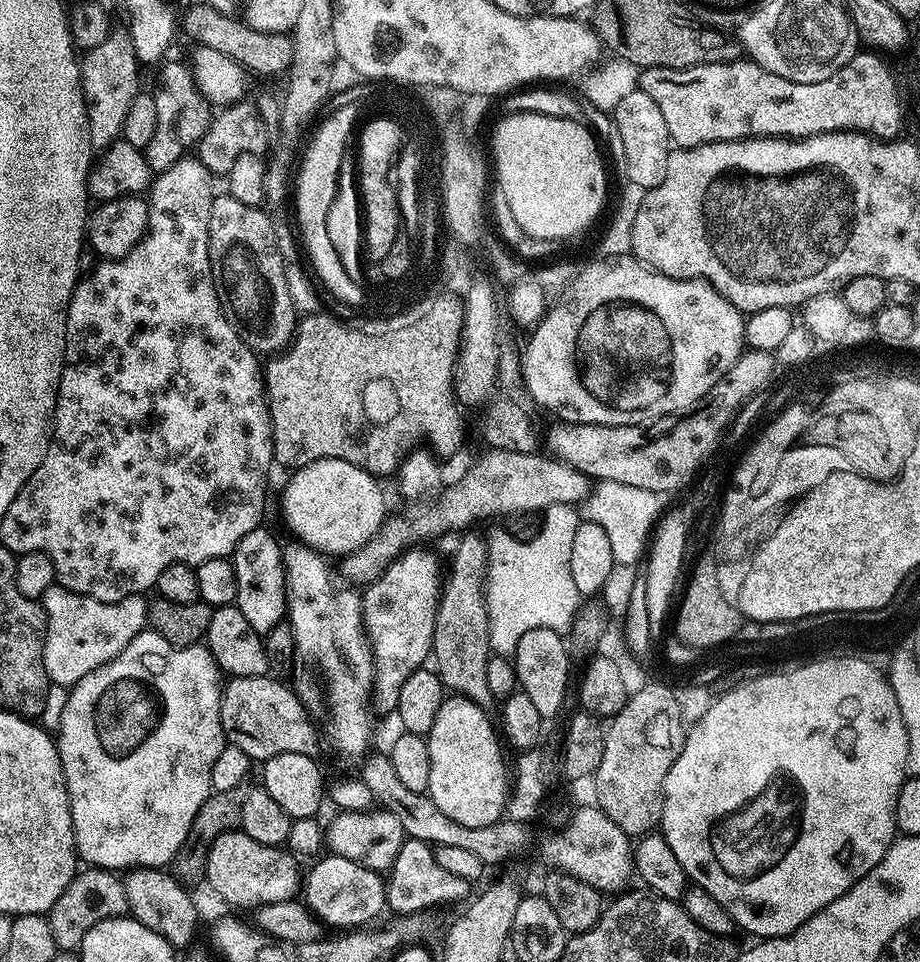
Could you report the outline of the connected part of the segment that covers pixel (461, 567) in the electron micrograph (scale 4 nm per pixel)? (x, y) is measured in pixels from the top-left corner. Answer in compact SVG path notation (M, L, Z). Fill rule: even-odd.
M476 528L463 531L461 536L449 572L447 569L436 608L432 660L434 670L447 691L464 695L480 708L488 710L496 702L486 681L486 666L492 654L487 603L488 542L487 537Z

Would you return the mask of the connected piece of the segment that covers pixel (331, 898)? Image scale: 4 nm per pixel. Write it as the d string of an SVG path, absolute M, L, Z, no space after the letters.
M335 854L325 855L323 858L317 859L313 864L316 865L314 865L309 872L306 872L302 880L302 900L309 913L311 913L321 925L329 924L332 930L351 930L375 921L372 919L374 919L380 911L385 911L386 884L382 879L381 873L366 870L362 866L358 866L354 862L350 862L346 858Z

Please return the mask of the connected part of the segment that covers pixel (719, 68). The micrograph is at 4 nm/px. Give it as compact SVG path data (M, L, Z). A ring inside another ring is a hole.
M860 50L856 53L848 64L842 66L836 73L831 74L824 82L816 82L813 85L803 85L799 82L790 82L786 78L780 78L777 74L768 73L762 66L753 63L751 59L743 58L732 61L729 64L709 64L700 63L690 65L688 68L646 68L639 73L639 91L650 94L654 98L654 103L658 105L658 110L662 110L662 118L666 122L669 141L676 148L693 148L703 144L714 144L716 142L726 142L727 140L750 140L753 138L805 138L807 136L817 136L819 132L854 132L863 133L882 141L891 141L899 137L904 128L904 96L900 93L900 84L896 81L896 76L892 73L892 68L883 60L883 55L872 50Z

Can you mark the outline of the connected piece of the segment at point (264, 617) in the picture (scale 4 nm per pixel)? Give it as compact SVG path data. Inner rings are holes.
M261 526L250 530L250 534L238 542L230 557L234 566L234 578L238 580L235 605L254 630L261 634L267 634L271 628L278 627L286 616L282 546L266 528Z

